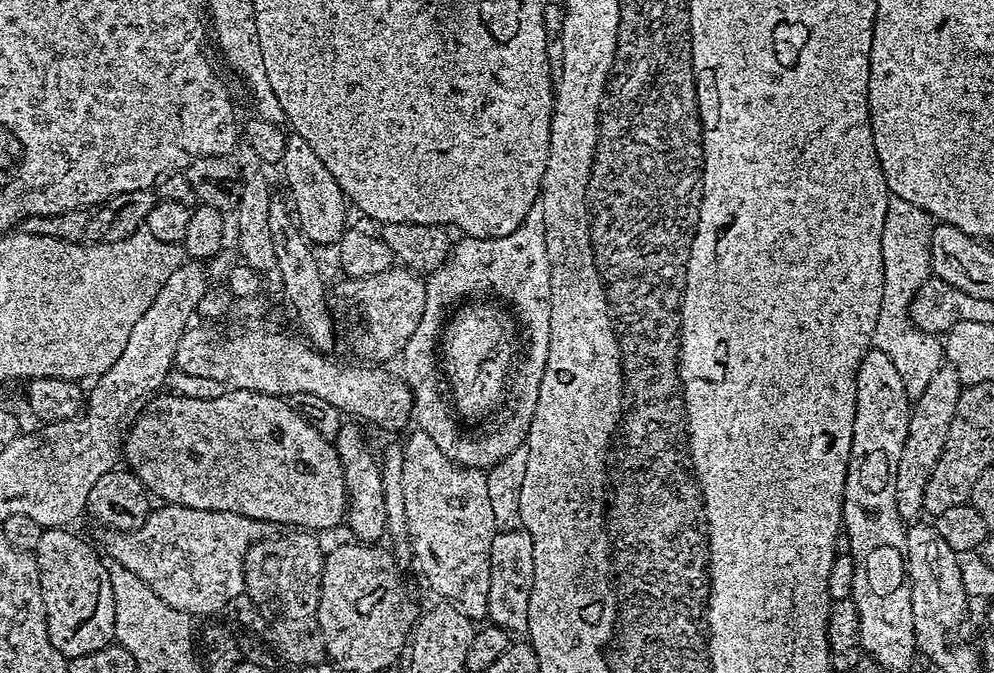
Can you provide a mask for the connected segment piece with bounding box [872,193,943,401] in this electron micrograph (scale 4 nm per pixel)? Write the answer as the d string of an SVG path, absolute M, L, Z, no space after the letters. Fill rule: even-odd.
M889 193L886 222L882 232L883 288L878 321L872 335L876 347L890 359L902 379L909 401L914 401L926 390L930 378L937 372L934 365L943 351L943 341L935 334L920 331L909 316L909 306L922 282L931 277L931 235L934 221L931 216L904 198Z

